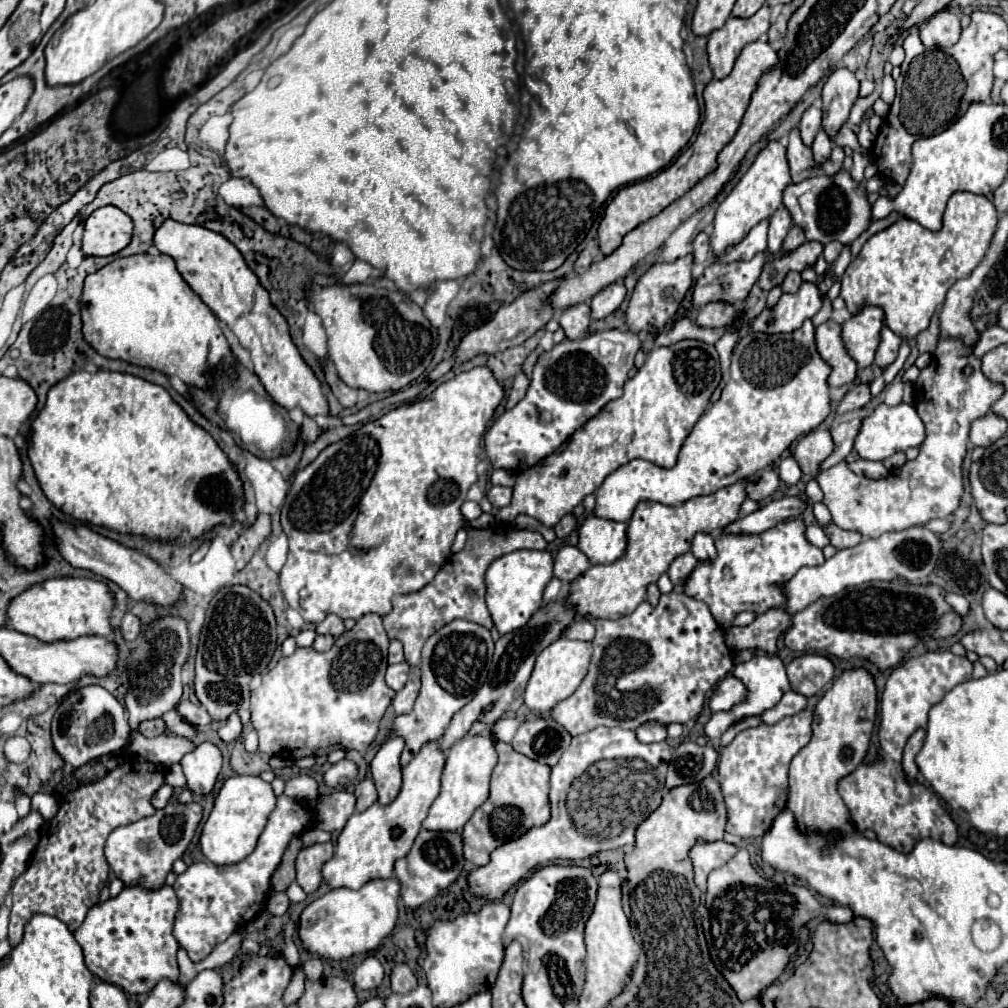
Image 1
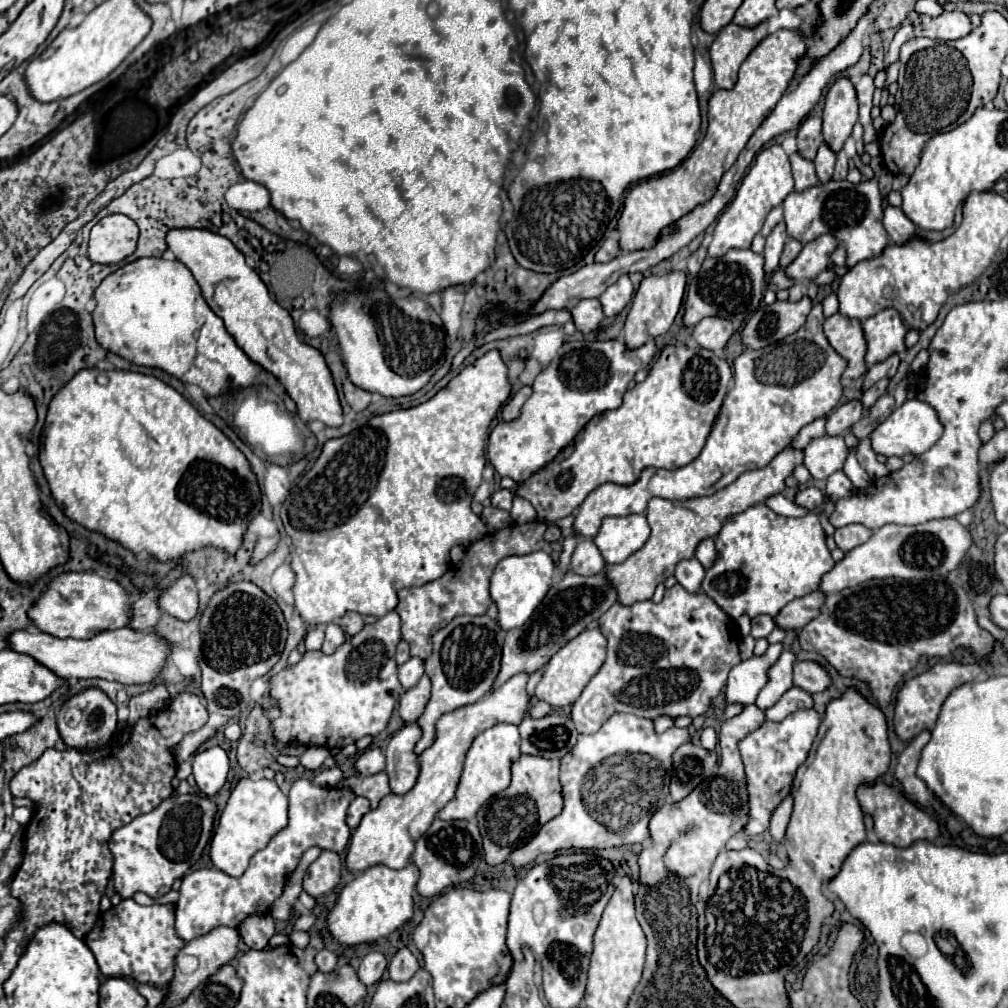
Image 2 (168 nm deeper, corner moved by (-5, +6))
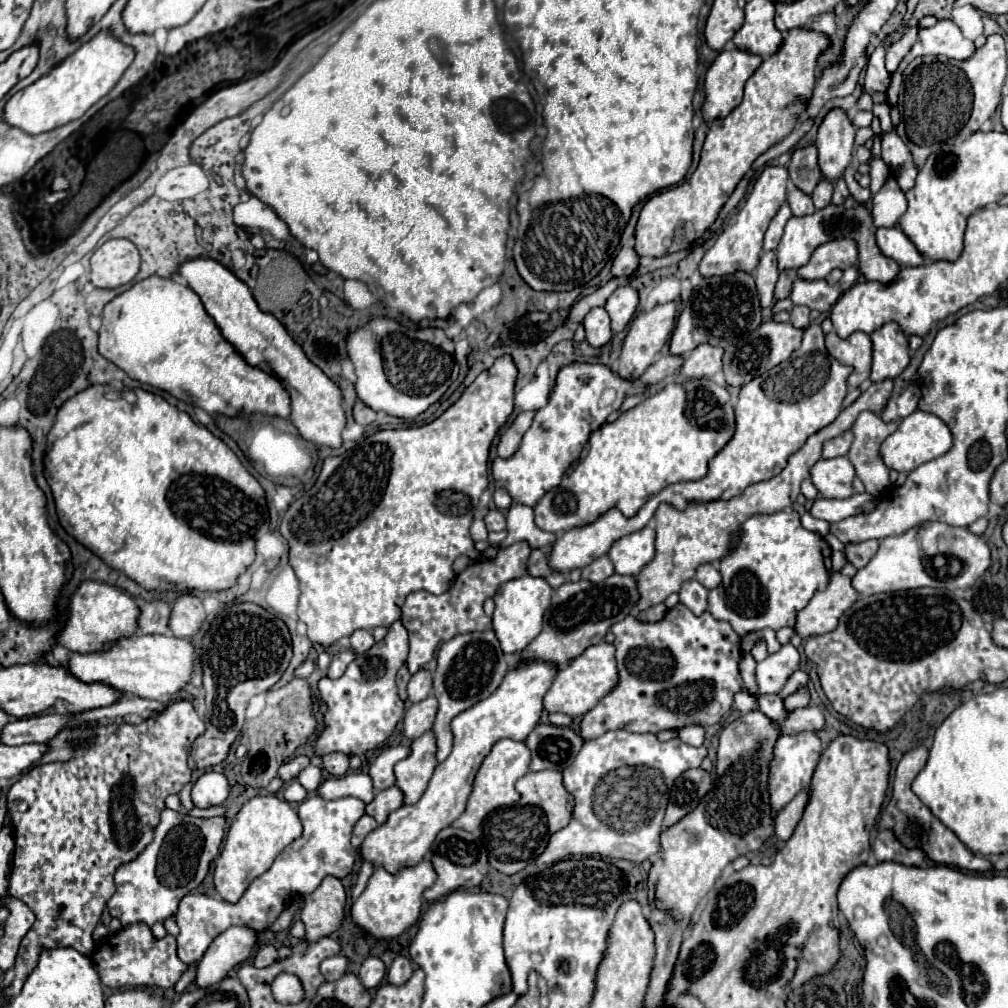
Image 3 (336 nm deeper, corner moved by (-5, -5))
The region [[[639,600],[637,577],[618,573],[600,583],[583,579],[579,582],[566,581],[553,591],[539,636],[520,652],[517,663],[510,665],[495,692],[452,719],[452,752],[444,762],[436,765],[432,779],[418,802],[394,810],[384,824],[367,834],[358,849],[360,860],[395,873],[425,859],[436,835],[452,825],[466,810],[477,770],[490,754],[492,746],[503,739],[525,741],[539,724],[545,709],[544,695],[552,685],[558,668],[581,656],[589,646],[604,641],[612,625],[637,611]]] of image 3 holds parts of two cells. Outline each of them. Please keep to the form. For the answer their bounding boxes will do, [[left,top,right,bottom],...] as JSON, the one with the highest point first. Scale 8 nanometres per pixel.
[[518,573,639,668],[358,660,557,873]]

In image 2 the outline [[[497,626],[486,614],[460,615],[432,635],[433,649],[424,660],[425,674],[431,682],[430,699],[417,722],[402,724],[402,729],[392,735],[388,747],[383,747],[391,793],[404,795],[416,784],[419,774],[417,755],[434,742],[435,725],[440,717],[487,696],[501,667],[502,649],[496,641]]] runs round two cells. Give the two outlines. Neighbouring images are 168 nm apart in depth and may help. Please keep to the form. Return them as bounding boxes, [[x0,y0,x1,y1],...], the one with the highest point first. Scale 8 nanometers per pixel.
[[414,614,502,755],[383,722,421,795]]

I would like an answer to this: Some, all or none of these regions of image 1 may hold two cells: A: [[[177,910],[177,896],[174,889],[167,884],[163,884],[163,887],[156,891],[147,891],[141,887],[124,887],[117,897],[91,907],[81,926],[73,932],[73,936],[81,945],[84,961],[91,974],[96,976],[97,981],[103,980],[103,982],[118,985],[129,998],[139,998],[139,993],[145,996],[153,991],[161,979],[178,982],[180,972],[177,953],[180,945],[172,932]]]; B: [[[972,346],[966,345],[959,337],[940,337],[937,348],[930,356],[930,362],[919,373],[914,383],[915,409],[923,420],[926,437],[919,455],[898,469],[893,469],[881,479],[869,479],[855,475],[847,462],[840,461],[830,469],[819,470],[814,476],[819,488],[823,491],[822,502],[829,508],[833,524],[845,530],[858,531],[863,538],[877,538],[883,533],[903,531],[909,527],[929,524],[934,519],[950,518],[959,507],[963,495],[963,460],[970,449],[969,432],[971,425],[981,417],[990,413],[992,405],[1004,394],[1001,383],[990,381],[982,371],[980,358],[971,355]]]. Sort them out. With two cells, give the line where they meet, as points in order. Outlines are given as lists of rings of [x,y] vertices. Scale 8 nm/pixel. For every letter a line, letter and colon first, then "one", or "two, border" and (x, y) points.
A: one
B: one

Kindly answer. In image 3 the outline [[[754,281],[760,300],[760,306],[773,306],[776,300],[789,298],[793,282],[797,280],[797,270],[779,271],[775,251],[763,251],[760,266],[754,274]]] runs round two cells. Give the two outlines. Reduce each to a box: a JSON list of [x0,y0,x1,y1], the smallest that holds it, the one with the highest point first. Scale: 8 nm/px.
[[754,251,779,308],[773,270,797,300]]

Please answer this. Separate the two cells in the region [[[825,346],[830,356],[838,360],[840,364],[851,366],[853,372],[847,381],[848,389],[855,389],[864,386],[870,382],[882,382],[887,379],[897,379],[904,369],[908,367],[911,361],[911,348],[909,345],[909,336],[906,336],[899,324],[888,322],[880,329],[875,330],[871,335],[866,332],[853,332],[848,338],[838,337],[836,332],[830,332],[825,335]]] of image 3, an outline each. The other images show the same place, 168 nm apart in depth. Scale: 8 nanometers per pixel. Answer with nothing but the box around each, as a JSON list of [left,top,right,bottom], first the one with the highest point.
[[869,322,911,382],[825,332,873,389]]

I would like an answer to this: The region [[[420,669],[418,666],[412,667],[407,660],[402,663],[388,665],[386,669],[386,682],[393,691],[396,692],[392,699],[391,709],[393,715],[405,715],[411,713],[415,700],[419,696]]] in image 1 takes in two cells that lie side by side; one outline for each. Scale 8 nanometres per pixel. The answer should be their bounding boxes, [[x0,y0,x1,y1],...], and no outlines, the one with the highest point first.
[[386,660,412,692],[391,666,420,715]]

